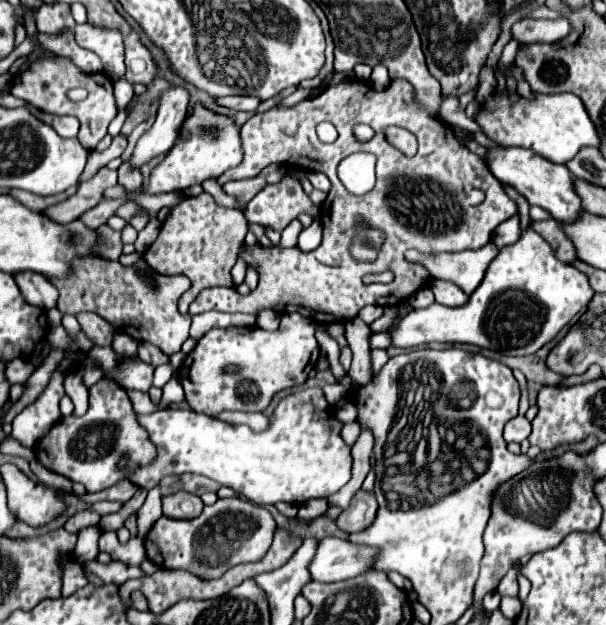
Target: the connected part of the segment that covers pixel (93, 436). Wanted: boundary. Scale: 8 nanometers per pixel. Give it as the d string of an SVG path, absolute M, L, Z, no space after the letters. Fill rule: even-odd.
M102 379L90 387L90 407L86 415L60 419L36 445L36 457L50 471L82 483L88 493L98 493L128 479L138 467L150 465L156 459L156 447L148 431L140 427L128 393L114 381ZM124 457L126 467L120 467Z

